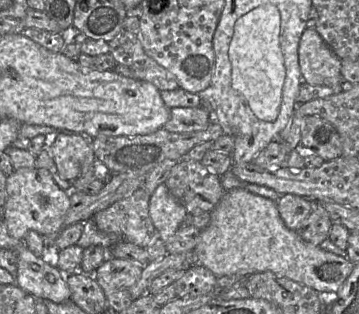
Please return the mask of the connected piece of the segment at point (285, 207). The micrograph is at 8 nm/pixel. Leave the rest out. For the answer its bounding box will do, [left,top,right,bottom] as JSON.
[276,194,320,230]

